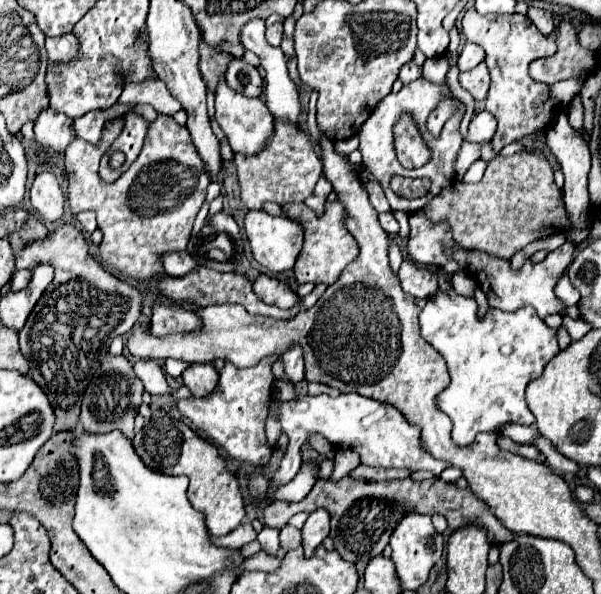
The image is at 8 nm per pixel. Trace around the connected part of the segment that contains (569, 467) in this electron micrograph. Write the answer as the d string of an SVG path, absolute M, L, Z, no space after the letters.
M540 438L536 446L538 446L540 452L546 456L546 460L550 462L550 468L552 468L552 470L556 470L556 472L570 472L572 476L578 476L578 464L572 462L572 460L568 460L568 458L564 458L564 456L560 456L560 454L550 446L550 442L548 442L546 438Z

